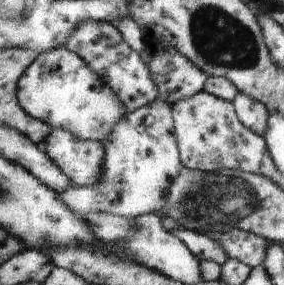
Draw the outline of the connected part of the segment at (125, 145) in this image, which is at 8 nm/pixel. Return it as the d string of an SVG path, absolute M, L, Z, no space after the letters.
M157 99L124 115L109 139L102 143L104 160L100 180L87 185L67 186L59 192L60 200L78 216L107 212L136 218L164 207L168 187L184 169L173 133L172 105Z

